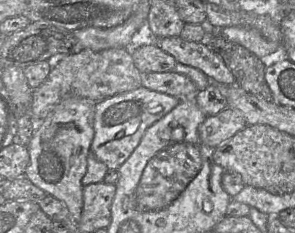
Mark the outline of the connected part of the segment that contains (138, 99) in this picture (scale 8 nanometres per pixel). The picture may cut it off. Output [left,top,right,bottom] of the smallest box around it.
[91,86,180,170]

